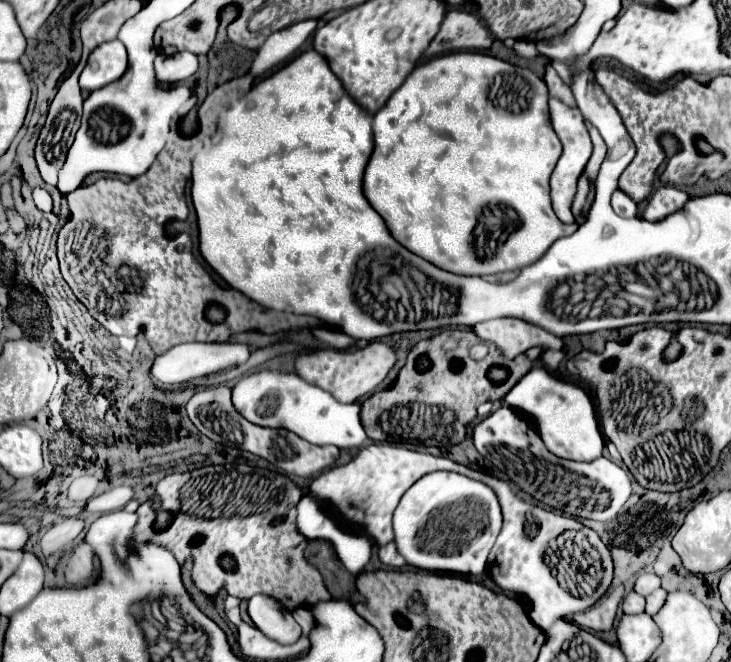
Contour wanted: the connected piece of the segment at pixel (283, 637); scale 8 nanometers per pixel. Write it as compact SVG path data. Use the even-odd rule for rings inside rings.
M251 596L247 612L249 618L253 618L253 624L275 642L291 644L301 636L301 626L271 596Z

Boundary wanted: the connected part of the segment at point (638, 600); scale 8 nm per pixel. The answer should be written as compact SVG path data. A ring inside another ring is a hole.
M629 592L623 600L623 612L625 614L641 614L643 610L645 610L645 598L635 592Z

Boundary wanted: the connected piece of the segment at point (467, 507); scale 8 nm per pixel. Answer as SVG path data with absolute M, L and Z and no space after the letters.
M431 472L419 478L393 514L395 542L407 564L421 570L477 576L485 570L489 550L501 528L497 496L485 484L455 472Z

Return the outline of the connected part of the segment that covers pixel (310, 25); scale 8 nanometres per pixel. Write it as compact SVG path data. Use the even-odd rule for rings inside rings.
M305 20L271 34L265 40L265 44L259 48L257 58L253 60L253 66L251 66L251 74L263 76L275 64L285 62L315 28L317 28L317 20Z

